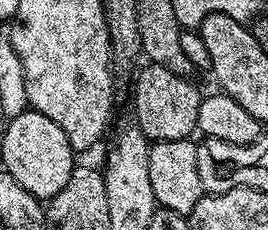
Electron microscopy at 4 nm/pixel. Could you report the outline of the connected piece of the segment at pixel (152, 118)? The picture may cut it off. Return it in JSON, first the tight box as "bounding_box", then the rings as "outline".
{"bounding_box":[133,63,202,142],"outline":[[[148,63],[144,67],[136,73],[133,98],[135,124],[150,141],[164,142],[190,137],[198,129],[202,91],[198,90],[191,78],[181,78],[160,65]]]}

